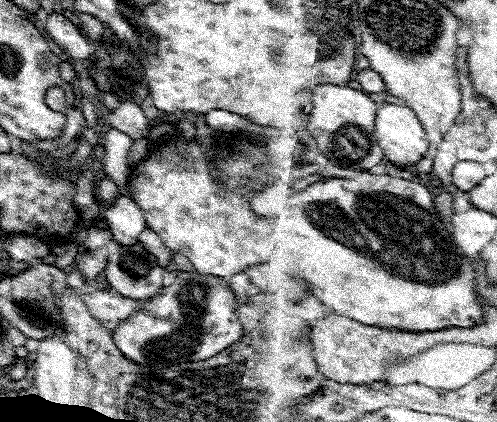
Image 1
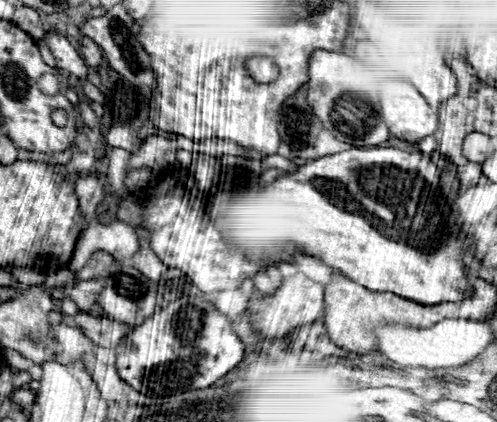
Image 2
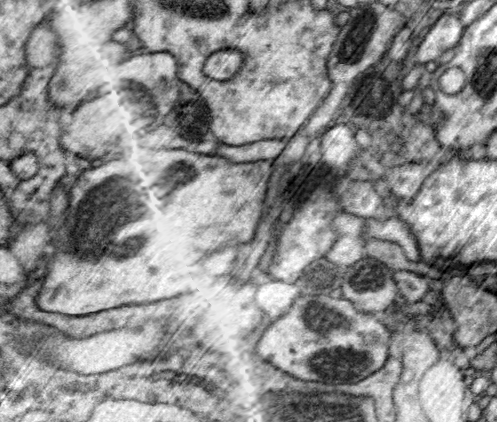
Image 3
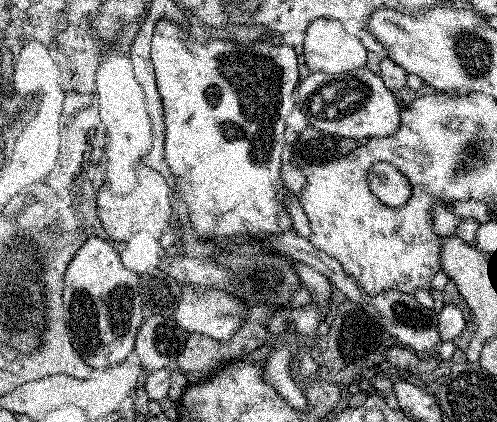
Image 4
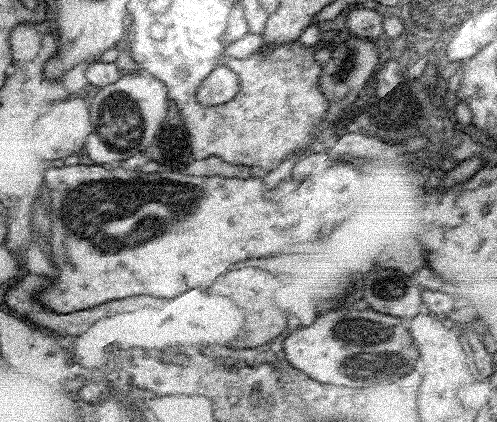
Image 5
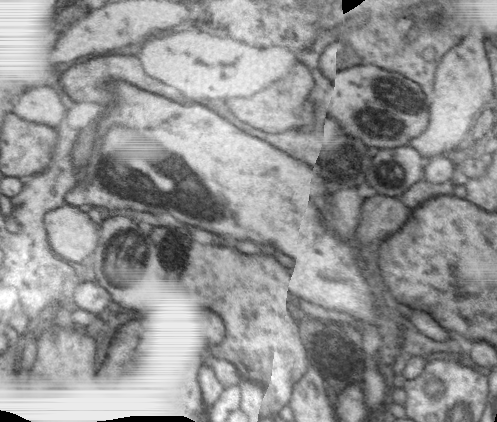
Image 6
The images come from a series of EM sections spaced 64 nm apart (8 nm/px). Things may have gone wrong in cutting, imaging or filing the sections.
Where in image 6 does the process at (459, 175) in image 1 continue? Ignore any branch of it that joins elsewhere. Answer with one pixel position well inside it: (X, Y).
(12, 185)

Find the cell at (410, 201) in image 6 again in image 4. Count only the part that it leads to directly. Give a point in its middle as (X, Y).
(177, 381)

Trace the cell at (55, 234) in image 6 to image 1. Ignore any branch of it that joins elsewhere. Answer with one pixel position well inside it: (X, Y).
(401, 139)

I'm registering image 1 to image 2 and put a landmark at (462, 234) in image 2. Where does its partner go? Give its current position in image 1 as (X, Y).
(459, 262)

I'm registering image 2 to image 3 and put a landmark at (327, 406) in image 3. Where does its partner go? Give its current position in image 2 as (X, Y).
(174, 421)

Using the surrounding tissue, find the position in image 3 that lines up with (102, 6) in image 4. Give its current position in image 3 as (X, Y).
(39, 362)

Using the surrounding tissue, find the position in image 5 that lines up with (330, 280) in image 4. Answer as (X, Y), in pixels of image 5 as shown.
(307, 154)

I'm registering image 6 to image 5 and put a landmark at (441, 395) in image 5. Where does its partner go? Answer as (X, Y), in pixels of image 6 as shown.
(453, 84)

